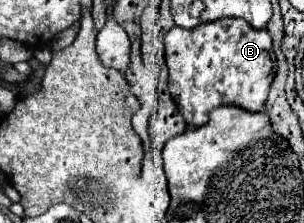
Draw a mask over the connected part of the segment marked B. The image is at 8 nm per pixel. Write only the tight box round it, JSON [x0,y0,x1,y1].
[165,18,273,130]

